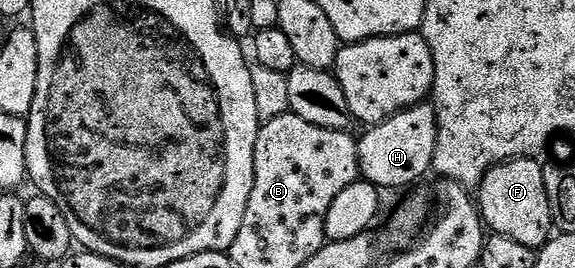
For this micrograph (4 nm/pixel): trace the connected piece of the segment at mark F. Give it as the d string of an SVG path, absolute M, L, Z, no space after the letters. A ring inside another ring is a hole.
M536 158L511 159L493 167L483 177L475 195L481 218L492 234L511 237L511 241L534 249L544 247L554 230L551 201L547 201L545 167L537 162Z

